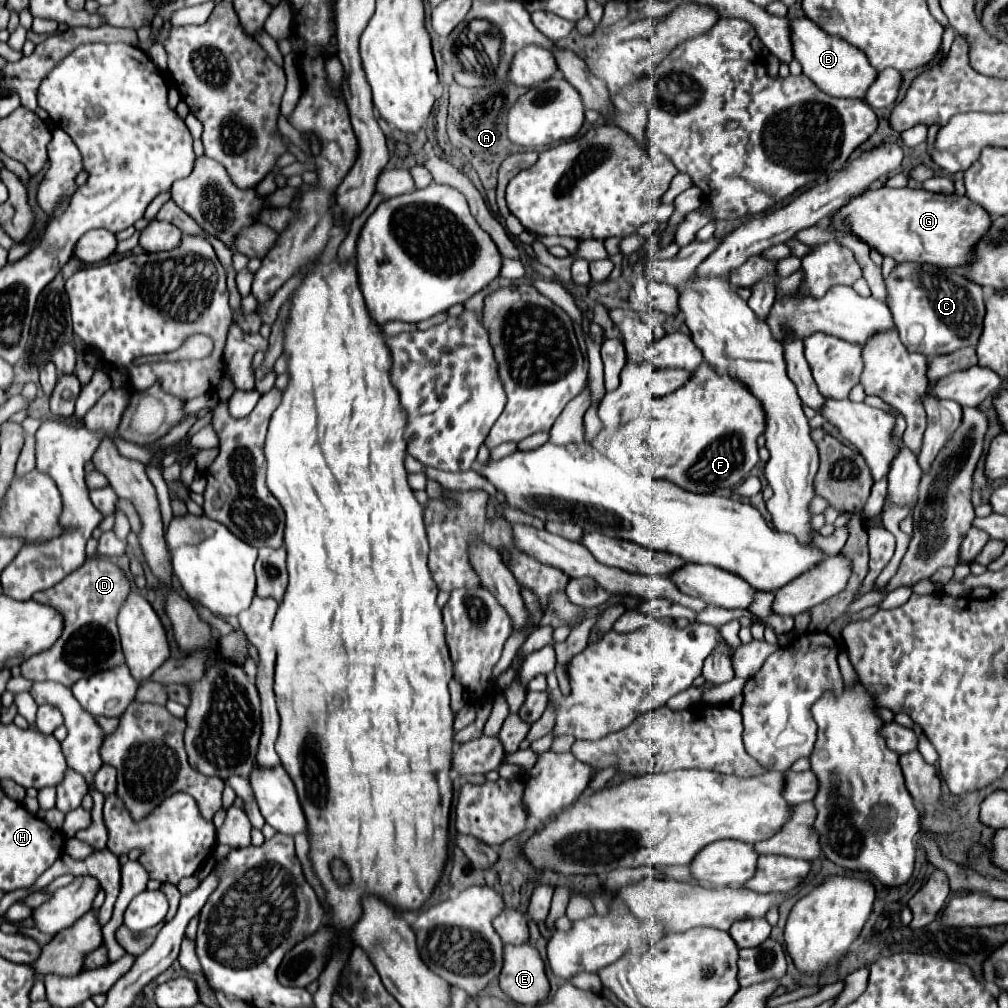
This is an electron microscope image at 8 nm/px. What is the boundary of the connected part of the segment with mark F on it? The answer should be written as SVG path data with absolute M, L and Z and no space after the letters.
M701 363L687 385L683 385L683 389L661 399L647 399L639 417L635 417L633 423L619 427L607 439L605 453L615 465L623 469L667 479L685 491L713 493L721 487L735 487L757 465L757 437L763 433L763 429L765 419L759 401L741 383L733 381L731 377L721 377L707 363Z

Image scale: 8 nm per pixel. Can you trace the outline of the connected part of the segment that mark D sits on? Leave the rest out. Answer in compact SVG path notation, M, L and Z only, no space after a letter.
M95 555L51 589L35 593L35 601L55 607L65 617L65 631L55 647L27 659L21 665L23 677L29 677L31 681L49 679L71 688L79 679L123 665L125 655L121 651L115 619L129 589L129 579L121 567L105 555Z

